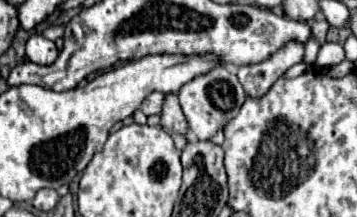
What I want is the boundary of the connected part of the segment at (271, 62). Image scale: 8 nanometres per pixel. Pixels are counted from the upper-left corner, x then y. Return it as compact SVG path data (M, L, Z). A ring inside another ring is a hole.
M288 42L282 50L278 50L274 56L270 56L264 62L242 66L238 70L240 84L244 86L246 94L250 98L262 98L270 86L292 66L302 62L304 46L298 42Z

